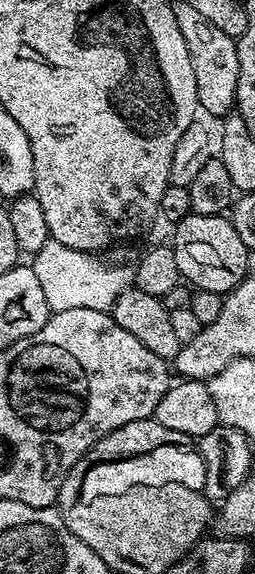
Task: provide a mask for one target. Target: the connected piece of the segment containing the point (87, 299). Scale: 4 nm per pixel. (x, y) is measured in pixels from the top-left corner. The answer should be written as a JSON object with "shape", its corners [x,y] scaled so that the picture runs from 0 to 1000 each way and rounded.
{"shape":[[[204,416],[169,423],[145,441],[125,443],[122,465],[137,472],[137,486],[153,486],[153,500],[169,500],[196,547],[294,542],[294,535],[427,542],[439,540],[451,521],[482,514],[482,507],[525,502],[529,469],[518,460],[408,462],[380,448],[392,446],[247,430],[247,423]]]}

